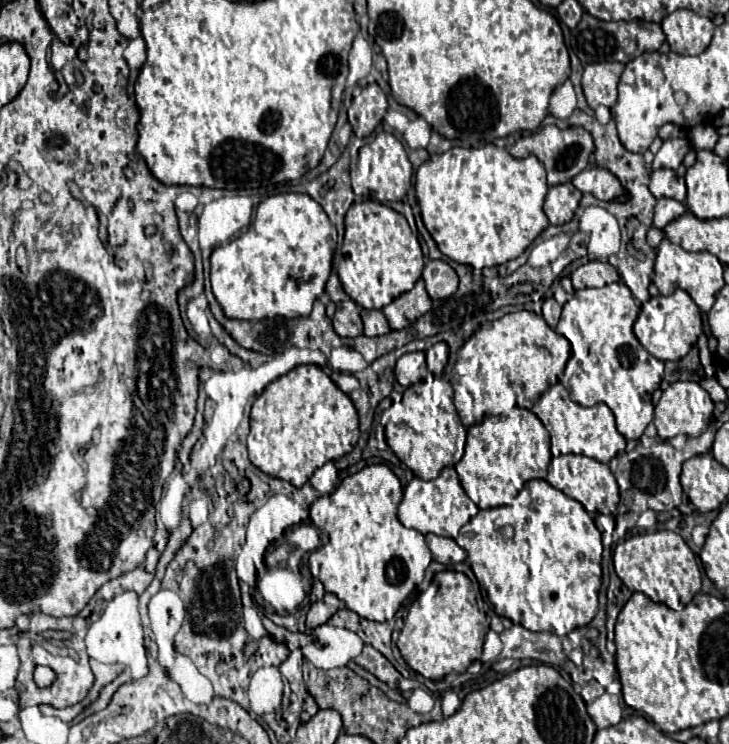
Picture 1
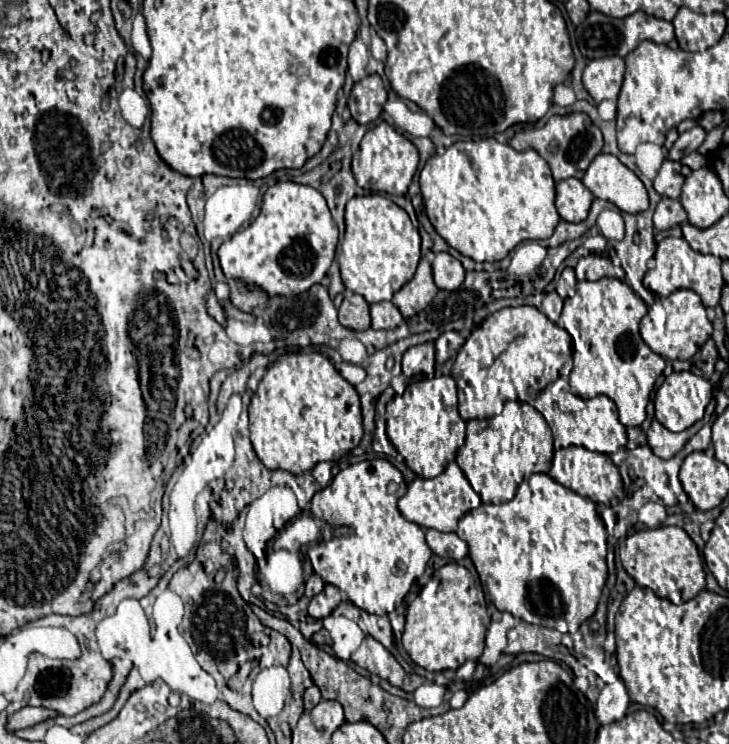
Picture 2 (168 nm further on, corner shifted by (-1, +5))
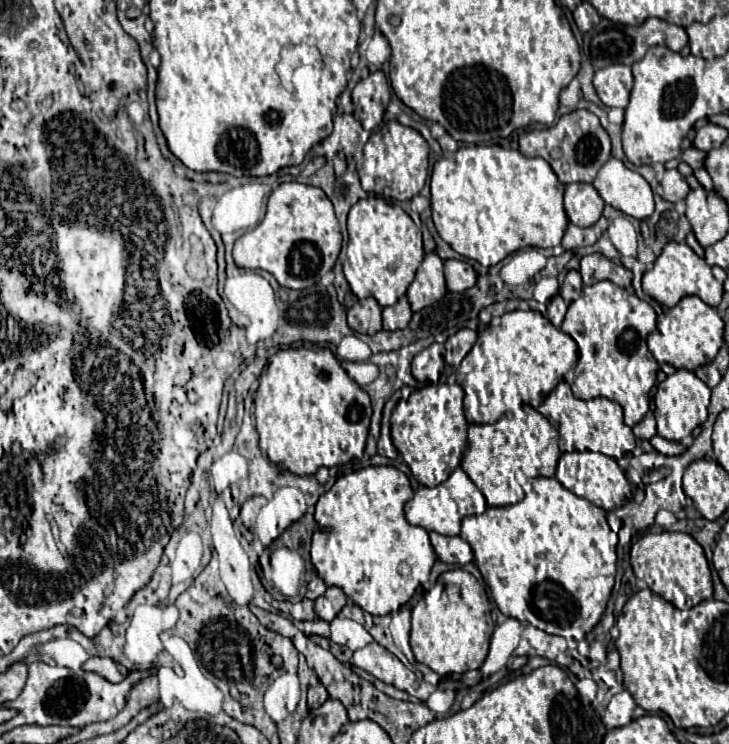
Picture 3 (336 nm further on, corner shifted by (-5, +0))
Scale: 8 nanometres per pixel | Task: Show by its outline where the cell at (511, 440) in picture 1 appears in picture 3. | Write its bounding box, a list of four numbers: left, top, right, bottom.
[462,406,560,506]

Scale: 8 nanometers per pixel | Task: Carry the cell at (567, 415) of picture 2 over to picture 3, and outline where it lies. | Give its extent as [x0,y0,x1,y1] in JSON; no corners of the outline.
[538,382,636,458]

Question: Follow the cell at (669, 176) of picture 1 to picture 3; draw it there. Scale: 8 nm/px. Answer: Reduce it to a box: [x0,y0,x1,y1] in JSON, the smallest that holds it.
[660,170,690,202]

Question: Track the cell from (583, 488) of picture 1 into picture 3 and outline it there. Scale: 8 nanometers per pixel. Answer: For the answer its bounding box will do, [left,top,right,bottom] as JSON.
[556,452,632,510]

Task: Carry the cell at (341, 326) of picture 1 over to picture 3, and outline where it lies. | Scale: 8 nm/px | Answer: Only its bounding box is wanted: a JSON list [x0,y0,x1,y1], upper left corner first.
[348,298,382,334]

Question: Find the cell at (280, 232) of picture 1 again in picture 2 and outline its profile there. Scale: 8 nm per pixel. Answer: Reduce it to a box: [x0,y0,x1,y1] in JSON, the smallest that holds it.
[218,181,338,297]

